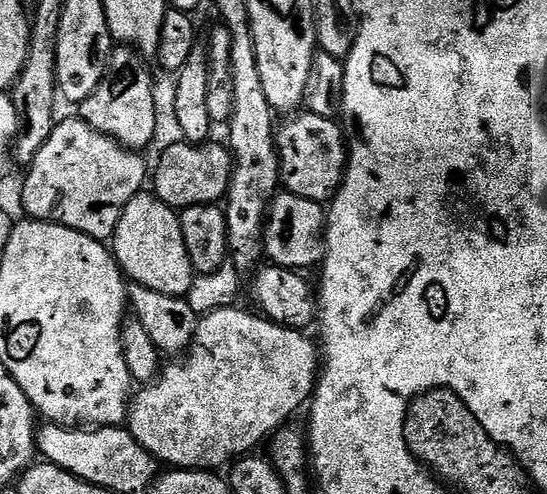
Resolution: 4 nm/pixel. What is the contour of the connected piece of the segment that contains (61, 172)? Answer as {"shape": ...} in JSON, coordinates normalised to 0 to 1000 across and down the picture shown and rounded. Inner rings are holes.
{"shape":[[[144,239],[133,243],[113,241],[110,247],[99,249],[97,269],[86,279],[86,287],[79,287],[79,296],[71,304],[71,312],[64,312],[60,330],[51,334],[46,356],[46,374],[38,381],[38,413],[46,419],[44,435],[55,445],[84,445],[95,453],[113,453],[139,470],[159,474],[166,482],[186,490],[199,490],[207,484],[207,470],[218,457],[218,441],[225,433],[225,425],[232,417],[232,409],[239,409],[239,401],[247,401],[252,389],[260,387],[269,372],[269,348],[265,356],[265,324],[258,308],[238,308],[236,302],[221,291],[210,289],[203,279],[196,279],[188,271],[181,271],[181,263],[166,263],[166,255],[159,255],[159,247],[152,247]]]}

